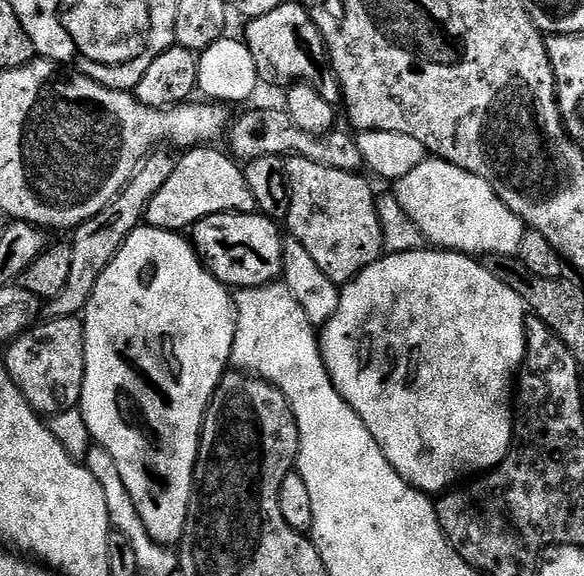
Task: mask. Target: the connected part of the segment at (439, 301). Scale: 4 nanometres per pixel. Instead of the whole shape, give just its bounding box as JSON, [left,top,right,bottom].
[320,250,528,494]

